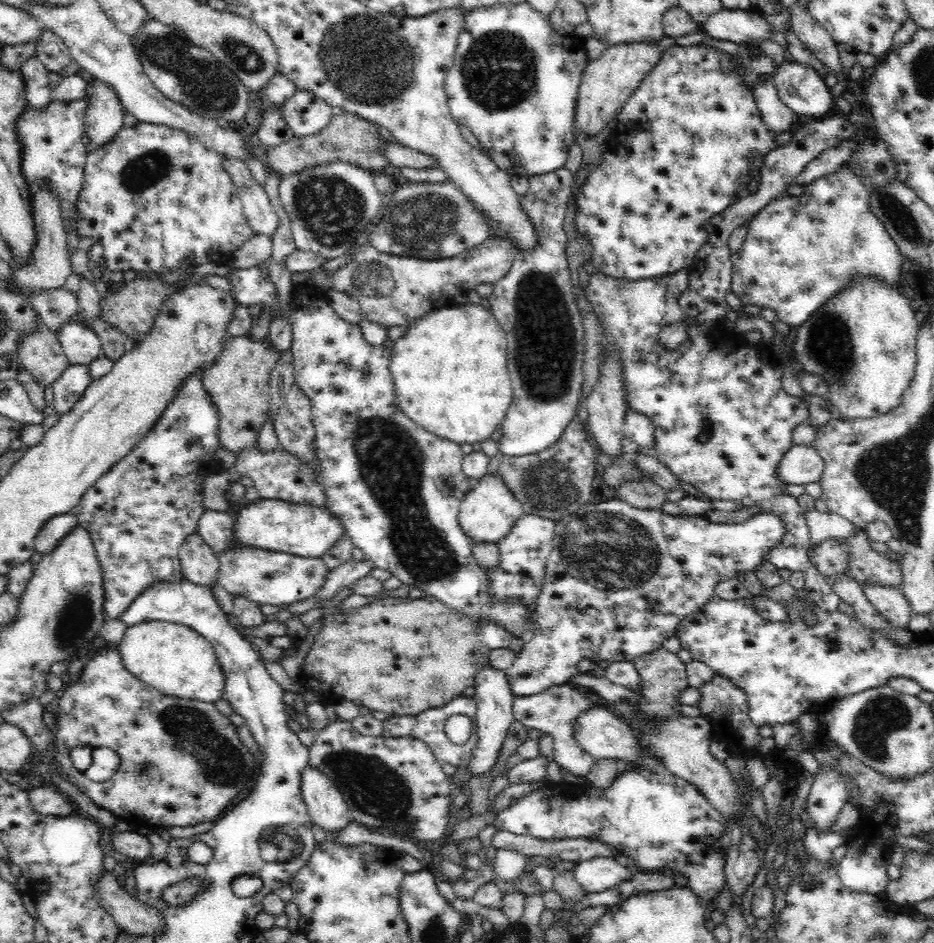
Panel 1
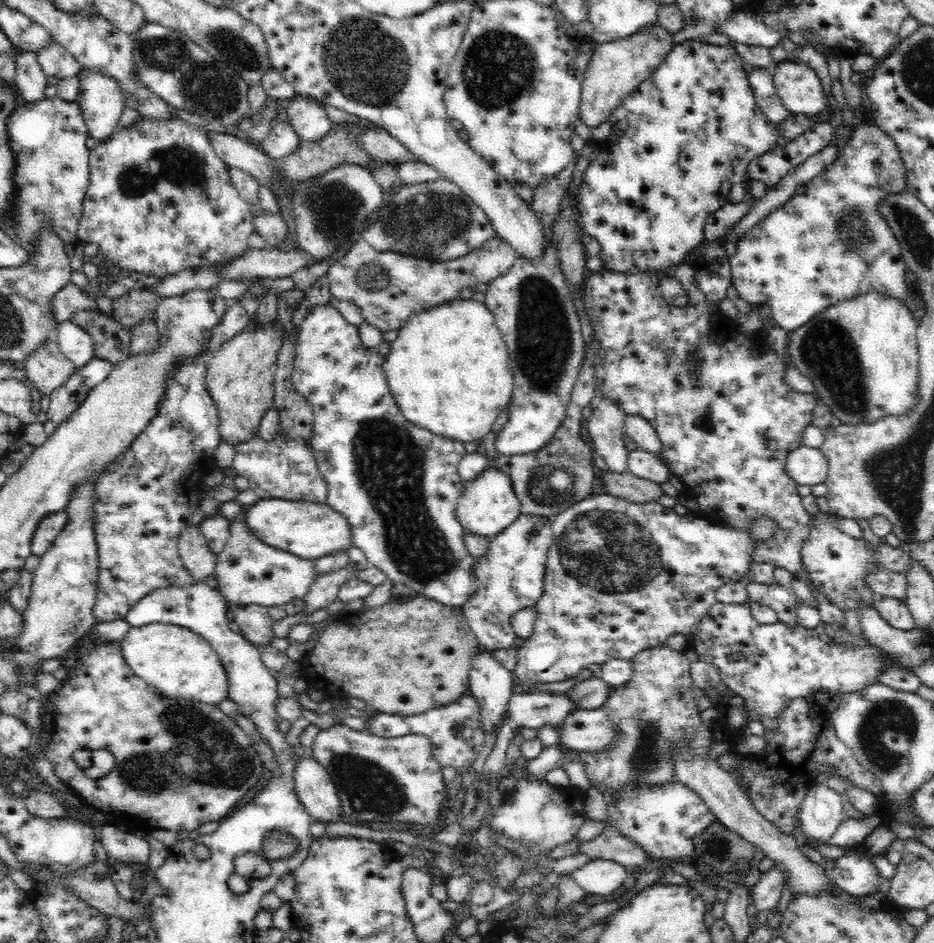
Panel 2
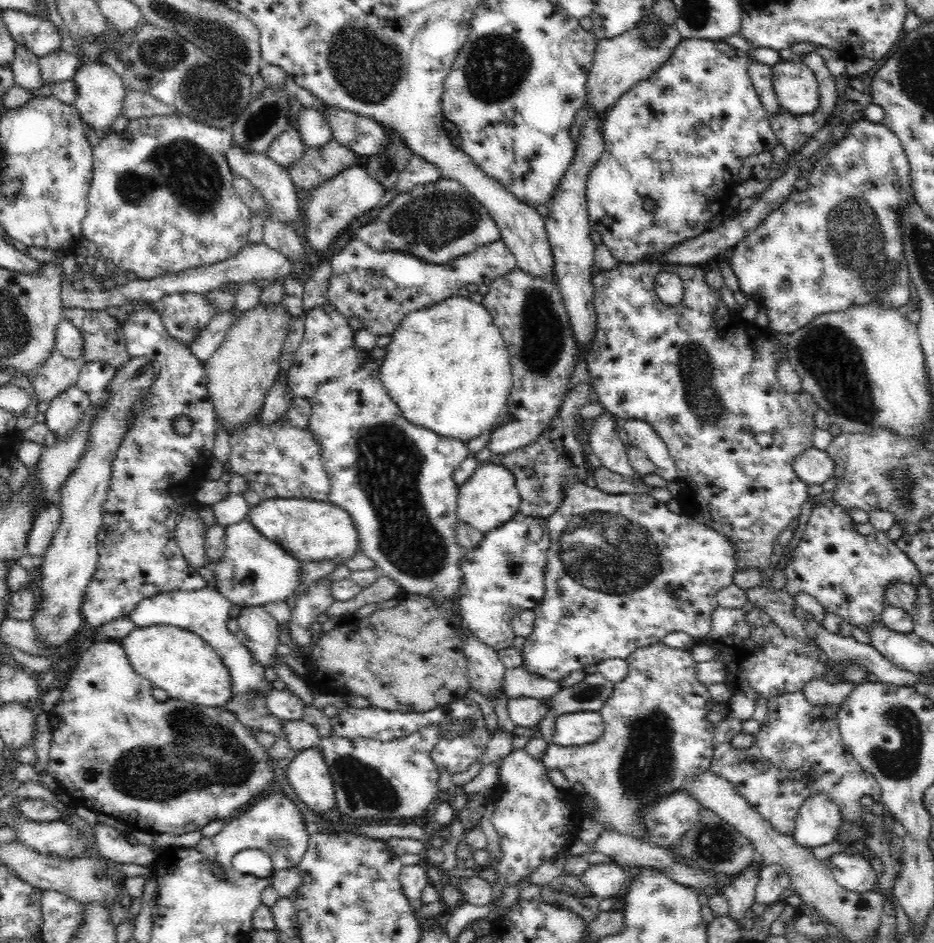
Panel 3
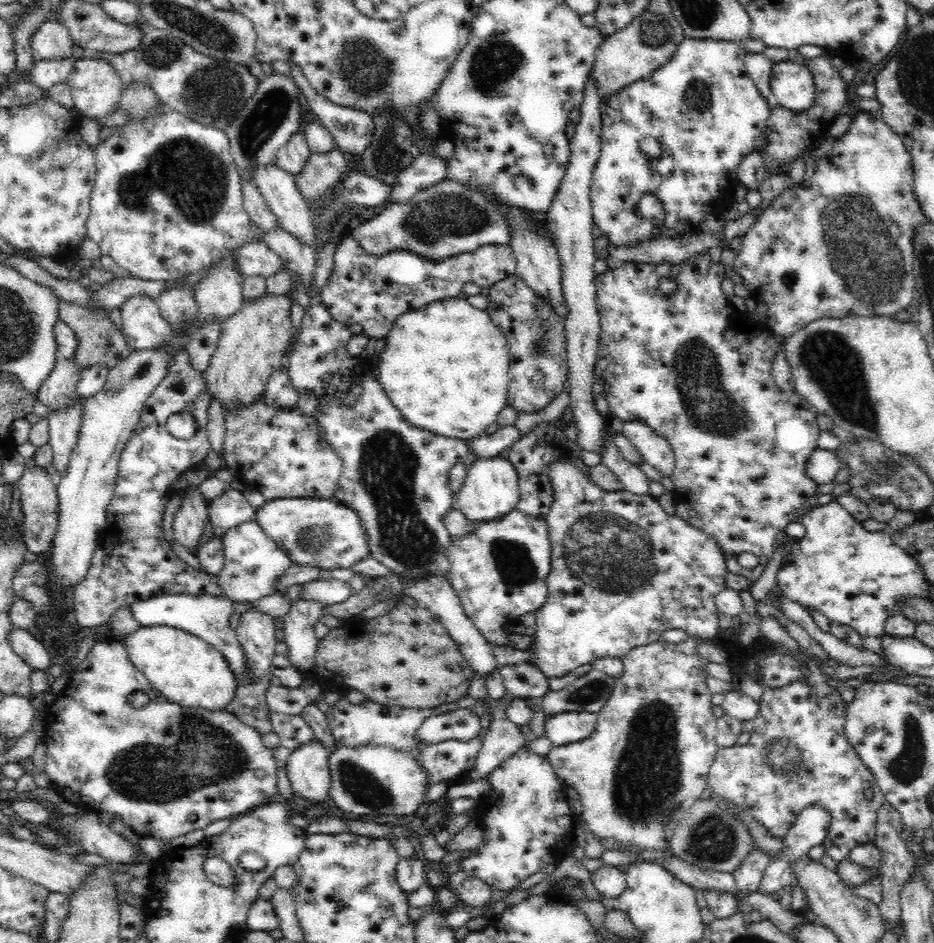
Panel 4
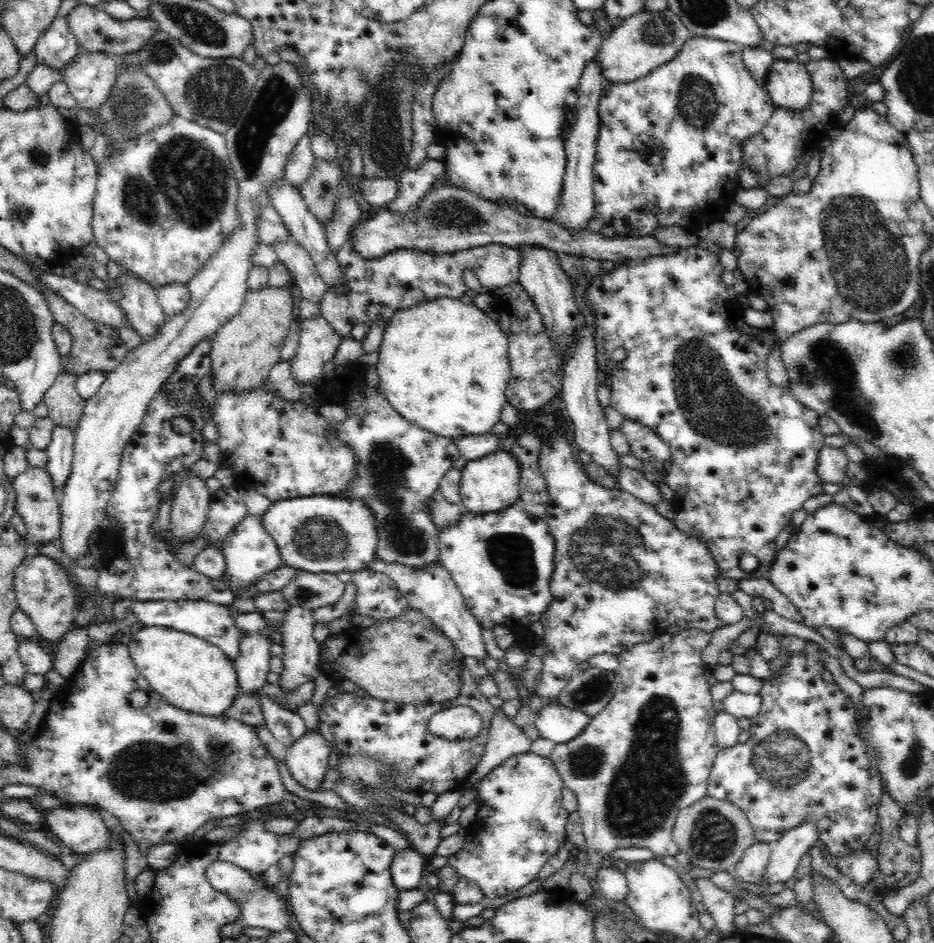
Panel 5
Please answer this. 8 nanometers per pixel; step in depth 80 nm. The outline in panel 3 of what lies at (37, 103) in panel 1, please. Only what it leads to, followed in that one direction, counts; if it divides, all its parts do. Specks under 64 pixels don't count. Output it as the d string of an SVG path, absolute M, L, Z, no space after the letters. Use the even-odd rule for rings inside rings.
M16 42L15 57L11 64L13 81L26 90L36 90L44 84L38 73L38 57L33 55L23 44Z

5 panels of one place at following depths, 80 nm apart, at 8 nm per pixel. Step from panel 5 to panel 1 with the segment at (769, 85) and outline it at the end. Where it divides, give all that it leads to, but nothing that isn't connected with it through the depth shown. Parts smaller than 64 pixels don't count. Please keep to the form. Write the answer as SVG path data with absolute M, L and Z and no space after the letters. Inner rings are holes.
M784 62L773 74L777 95L795 115L822 117L834 105L834 86L811 67Z

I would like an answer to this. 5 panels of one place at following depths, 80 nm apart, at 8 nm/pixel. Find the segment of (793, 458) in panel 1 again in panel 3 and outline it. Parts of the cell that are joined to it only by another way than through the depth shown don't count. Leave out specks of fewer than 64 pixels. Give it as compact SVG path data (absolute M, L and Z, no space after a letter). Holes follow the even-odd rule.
M812 447L805 450L794 460L794 472L806 484L824 484L832 478L836 463L830 459L828 452Z

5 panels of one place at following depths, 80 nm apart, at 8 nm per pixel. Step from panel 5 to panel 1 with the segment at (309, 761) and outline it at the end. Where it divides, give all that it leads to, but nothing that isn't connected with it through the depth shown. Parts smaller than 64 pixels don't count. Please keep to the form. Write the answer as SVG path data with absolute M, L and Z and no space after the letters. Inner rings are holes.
M310 762L300 772L300 790L313 825L330 832L344 829L350 823L350 813L339 790Z

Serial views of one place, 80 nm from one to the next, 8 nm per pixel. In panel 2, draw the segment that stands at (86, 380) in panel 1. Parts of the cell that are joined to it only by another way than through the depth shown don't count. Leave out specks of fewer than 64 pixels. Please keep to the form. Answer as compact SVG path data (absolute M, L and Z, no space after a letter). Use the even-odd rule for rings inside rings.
M74 373L72 378L49 394L48 420L56 427L63 425L80 408L88 393L89 390L82 385L82 377Z

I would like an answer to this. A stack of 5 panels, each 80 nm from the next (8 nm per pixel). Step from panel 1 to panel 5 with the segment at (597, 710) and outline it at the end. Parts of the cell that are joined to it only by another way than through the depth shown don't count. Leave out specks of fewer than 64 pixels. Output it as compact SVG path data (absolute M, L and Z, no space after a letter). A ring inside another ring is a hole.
M558 698L549 699L540 710L536 711L533 725L541 738L560 745L572 740L585 730L588 715L580 710L570 710L558 702Z

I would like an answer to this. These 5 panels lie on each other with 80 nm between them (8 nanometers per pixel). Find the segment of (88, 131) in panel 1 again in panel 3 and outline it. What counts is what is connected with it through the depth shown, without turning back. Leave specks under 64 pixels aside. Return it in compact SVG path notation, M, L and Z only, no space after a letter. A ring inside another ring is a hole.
M86 60L75 69L74 76L70 78L76 87L74 109L80 113L83 122L86 122L92 130L96 130L100 136L105 135L109 132L108 128L112 122L121 114L122 102L128 90L124 88L120 75L107 64Z

